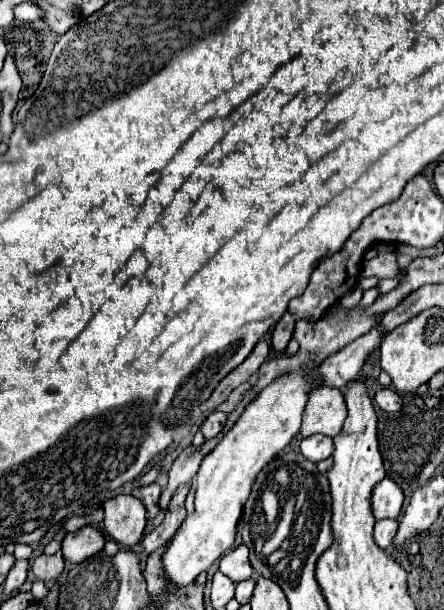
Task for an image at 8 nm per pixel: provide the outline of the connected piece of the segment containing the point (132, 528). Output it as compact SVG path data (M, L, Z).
M115 495L105 501L105 533L113 537L123 547L133 547L141 541L145 525L147 525L147 511L145 505L133 495Z

